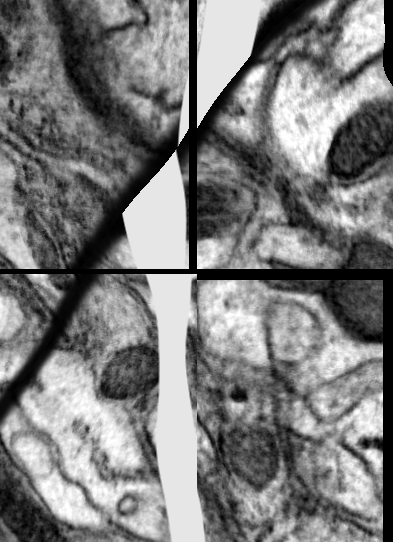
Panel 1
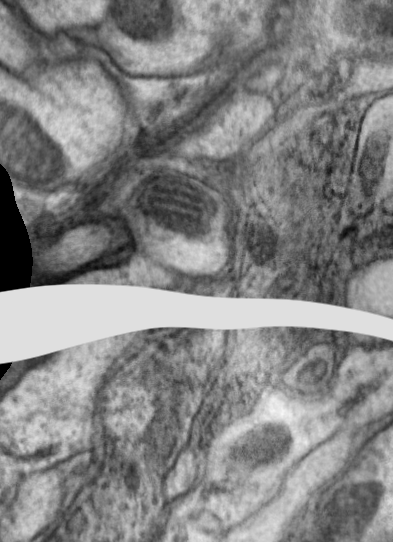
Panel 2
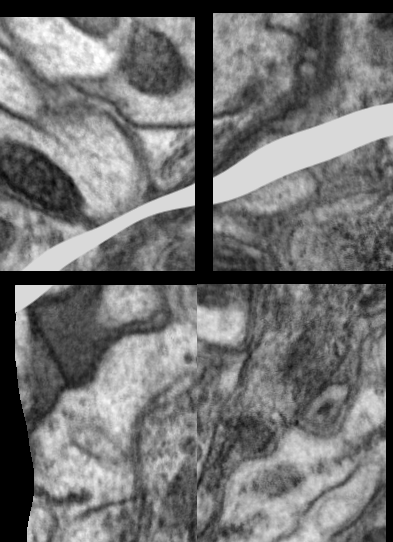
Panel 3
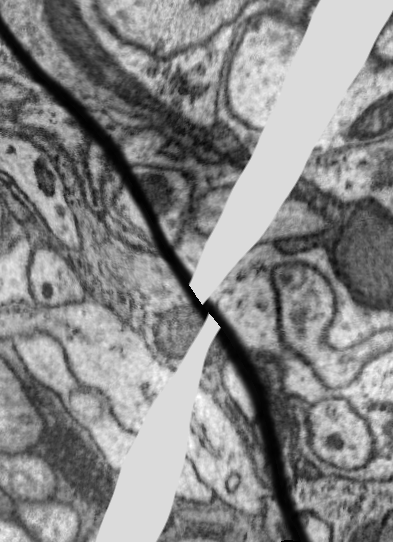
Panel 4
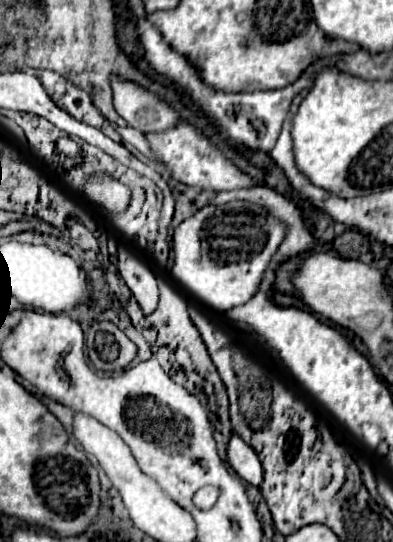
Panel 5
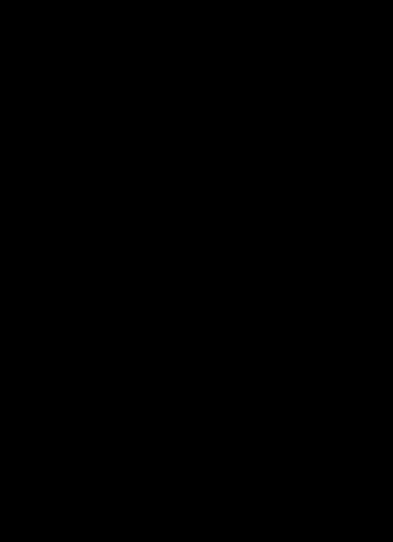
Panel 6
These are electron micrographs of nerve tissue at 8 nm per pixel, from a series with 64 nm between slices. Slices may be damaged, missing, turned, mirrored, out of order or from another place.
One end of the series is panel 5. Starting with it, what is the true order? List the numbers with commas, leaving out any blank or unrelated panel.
5, 2, 3, 1, 4

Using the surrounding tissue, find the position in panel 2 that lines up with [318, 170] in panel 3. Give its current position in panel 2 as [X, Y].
[275, 94]

